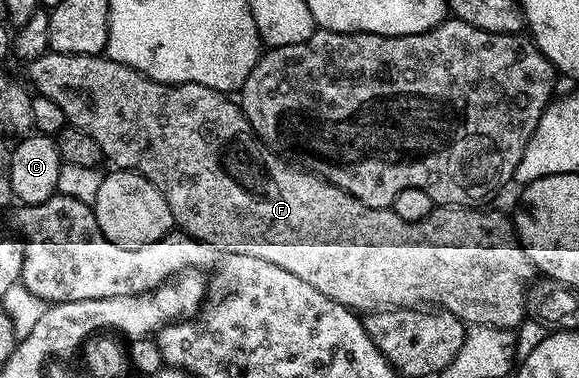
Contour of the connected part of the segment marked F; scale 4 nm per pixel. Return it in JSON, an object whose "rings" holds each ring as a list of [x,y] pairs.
{"rings":[[[47,52],[42,57],[36,57],[33,61],[28,62],[24,66],[25,73],[29,76],[28,84],[32,86],[34,90],[40,96],[46,97],[47,99],[53,100],[56,105],[63,110],[66,122],[72,128],[78,129],[79,131],[87,131],[87,135],[91,135],[91,139],[95,139],[95,143],[99,143],[101,148],[101,156],[106,162],[114,161],[116,168],[121,171],[132,171],[134,173],[142,173],[147,181],[150,181],[155,189],[161,192],[162,197],[167,199],[167,207],[169,208],[169,216],[175,222],[182,234],[188,235],[193,238],[194,241],[202,241],[203,243],[211,243],[217,249],[220,249],[227,253],[238,253],[239,255],[255,255],[255,259],[267,259],[267,263],[275,263],[275,267],[283,267],[283,271],[291,271],[291,275],[299,275],[299,279],[303,279],[311,287],[315,287],[315,291],[321,292],[323,295],[327,295],[327,299],[335,299],[335,303],[343,303],[343,307],[352,309],[361,315],[368,315],[371,313],[379,313],[382,311],[388,311],[390,309],[415,309],[418,307],[436,307],[437,309],[446,309],[451,315],[455,315],[459,320],[464,321],[466,326],[471,325],[486,325],[487,327],[499,327],[500,329],[512,329],[516,330],[518,325],[521,324],[527,317],[525,311],[525,292],[529,289],[531,282],[535,277],[535,270],[533,265],[529,261],[529,256],[525,254],[525,248],[521,246],[521,242],[517,240],[517,231],[512,220],[509,221],[501,213],[484,213],[481,207],[437,207],[434,208],[433,212],[430,213],[427,219],[422,221],[404,221],[399,219],[399,215],[393,213],[392,208],[387,209],[376,209],[375,207],[367,207],[359,199],[355,199],[347,191],[343,191],[339,187],[335,187],[329,181],[324,181],[322,177],[316,177],[313,173],[310,173],[300,167],[294,167],[292,164],[286,162],[284,157],[277,156],[272,149],[267,148],[262,141],[259,139],[259,135],[251,127],[251,123],[245,117],[245,113],[241,109],[240,104],[232,96],[221,93],[217,89],[211,87],[203,87],[199,83],[183,83],[182,85],[166,85],[164,81],[152,81],[147,75],[143,75],[139,71],[135,71],[129,65],[124,65],[118,61],[113,61],[108,55],[98,55],[92,57],[91,55],[71,55],[70,53],[55,53]]]}

